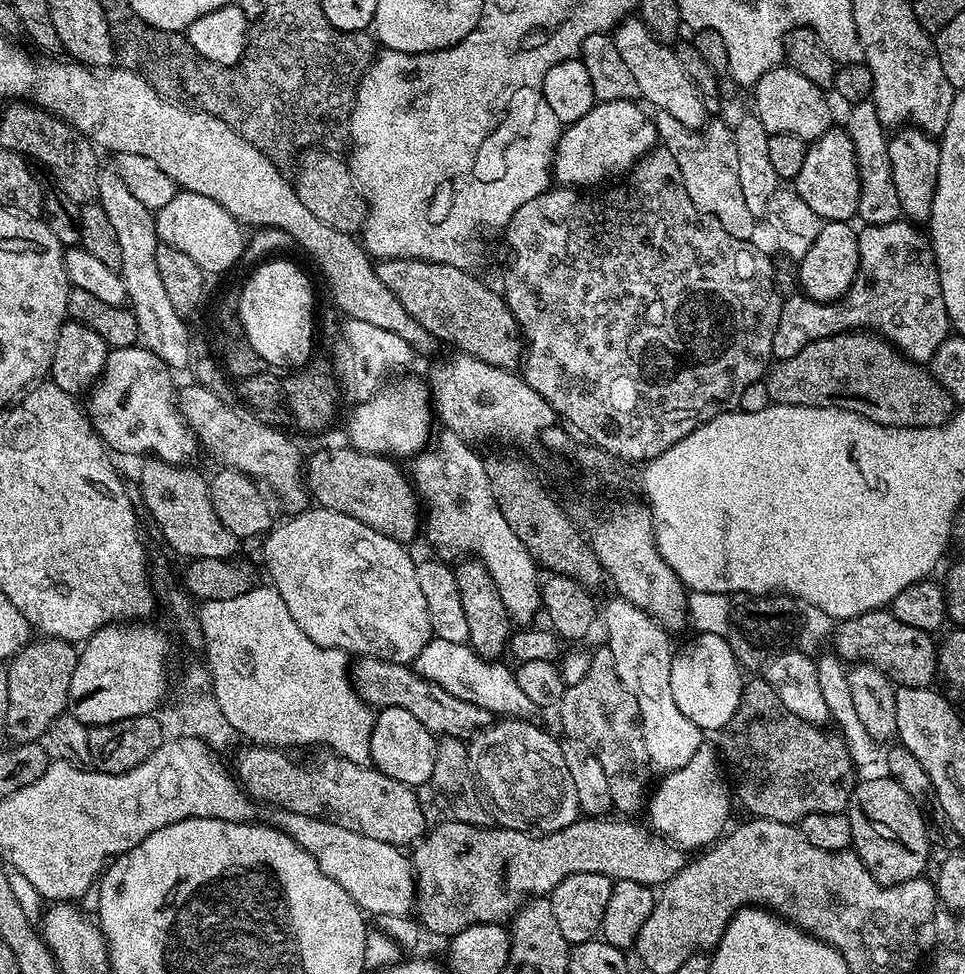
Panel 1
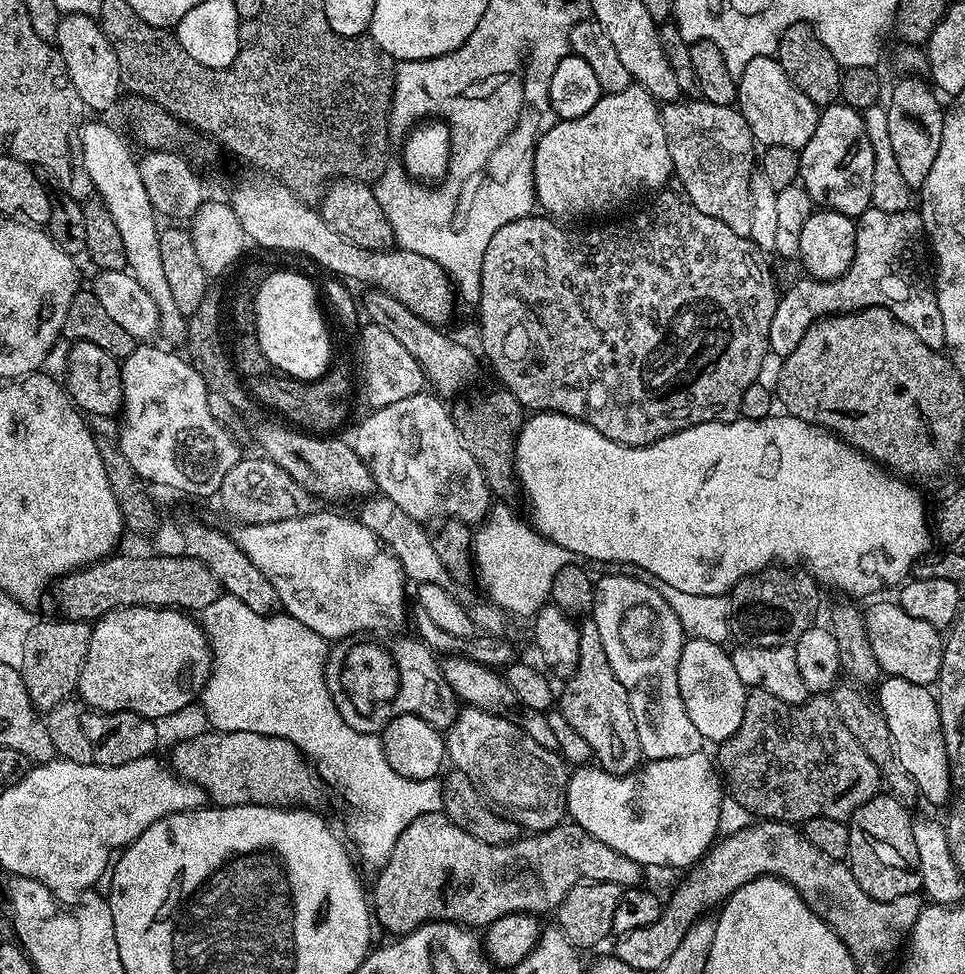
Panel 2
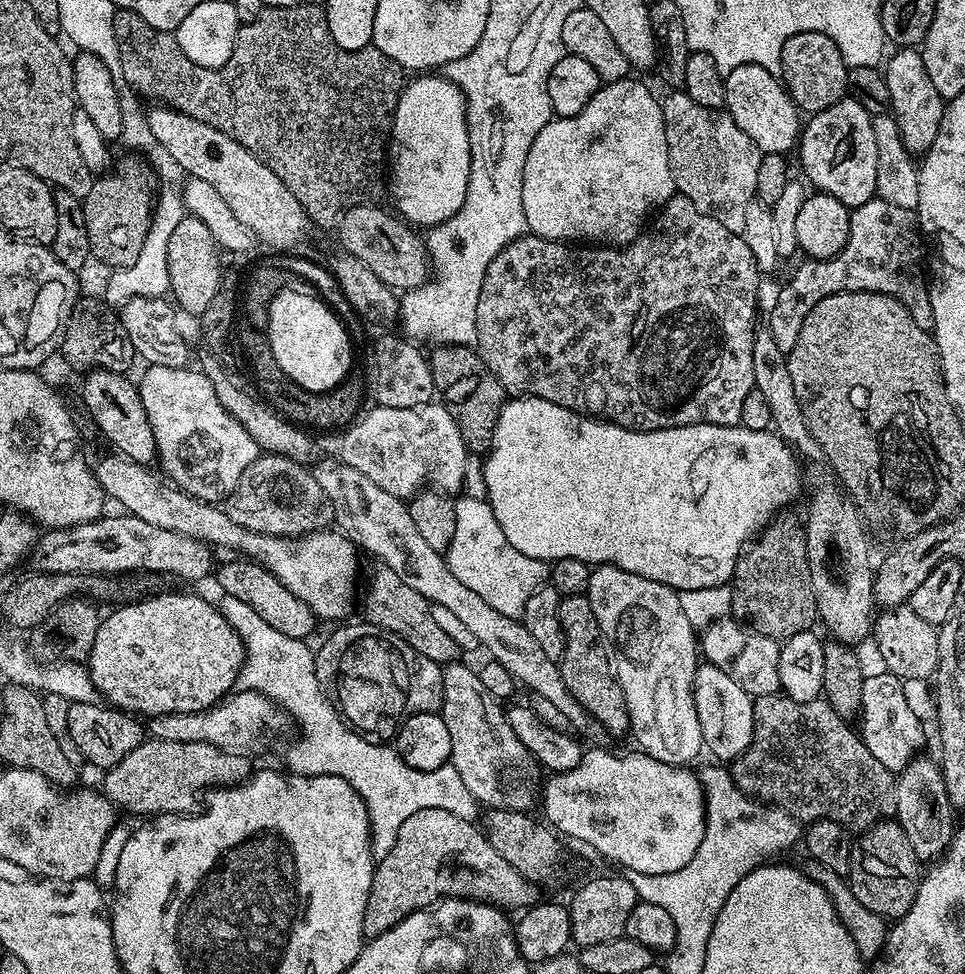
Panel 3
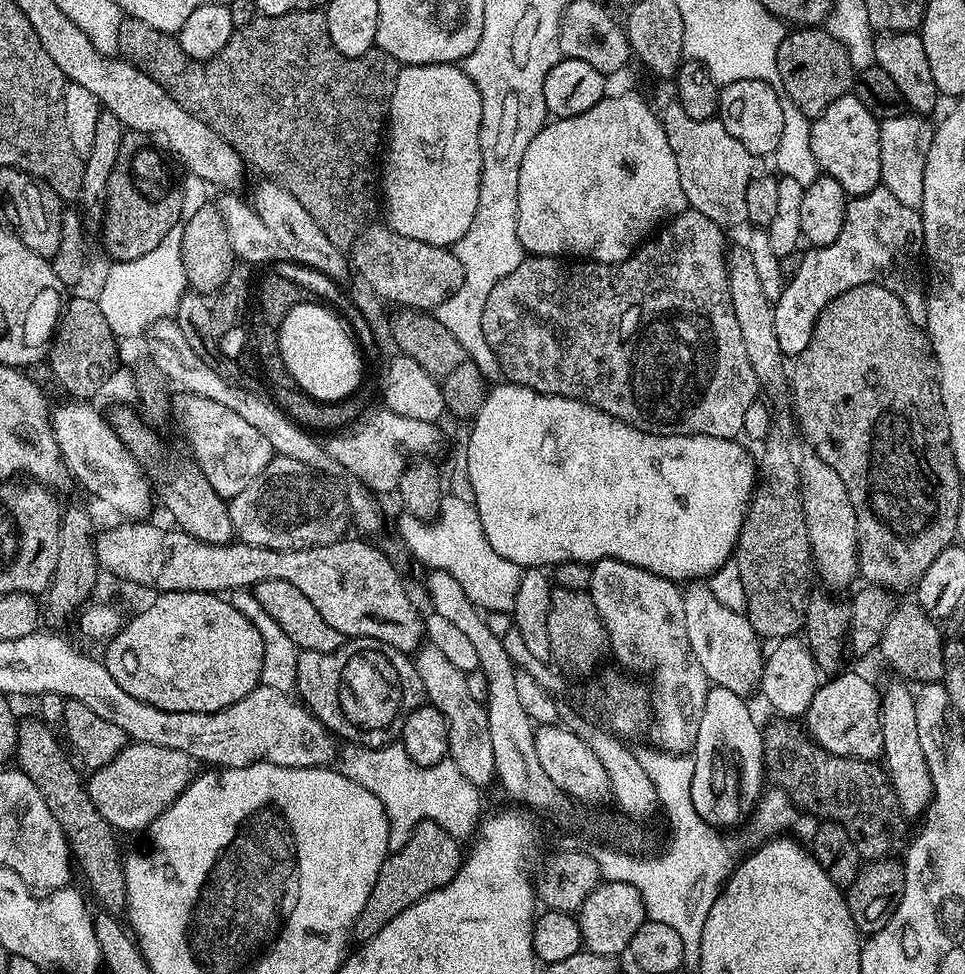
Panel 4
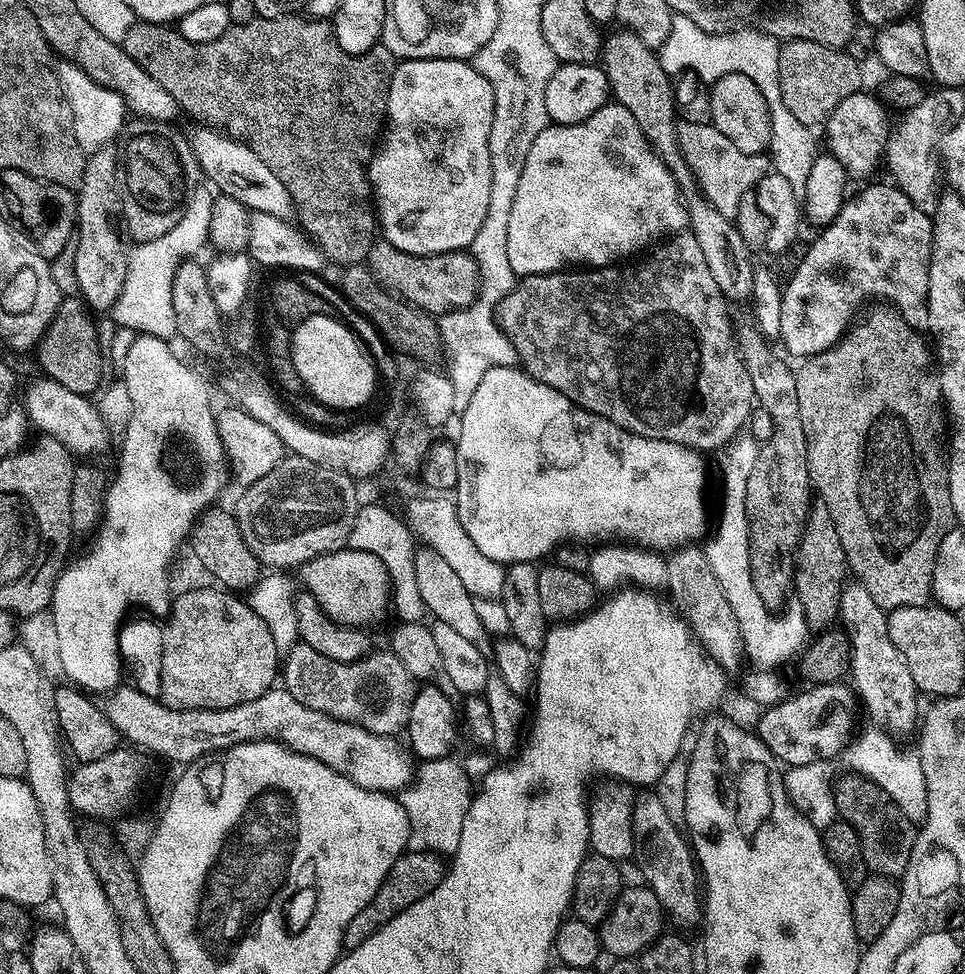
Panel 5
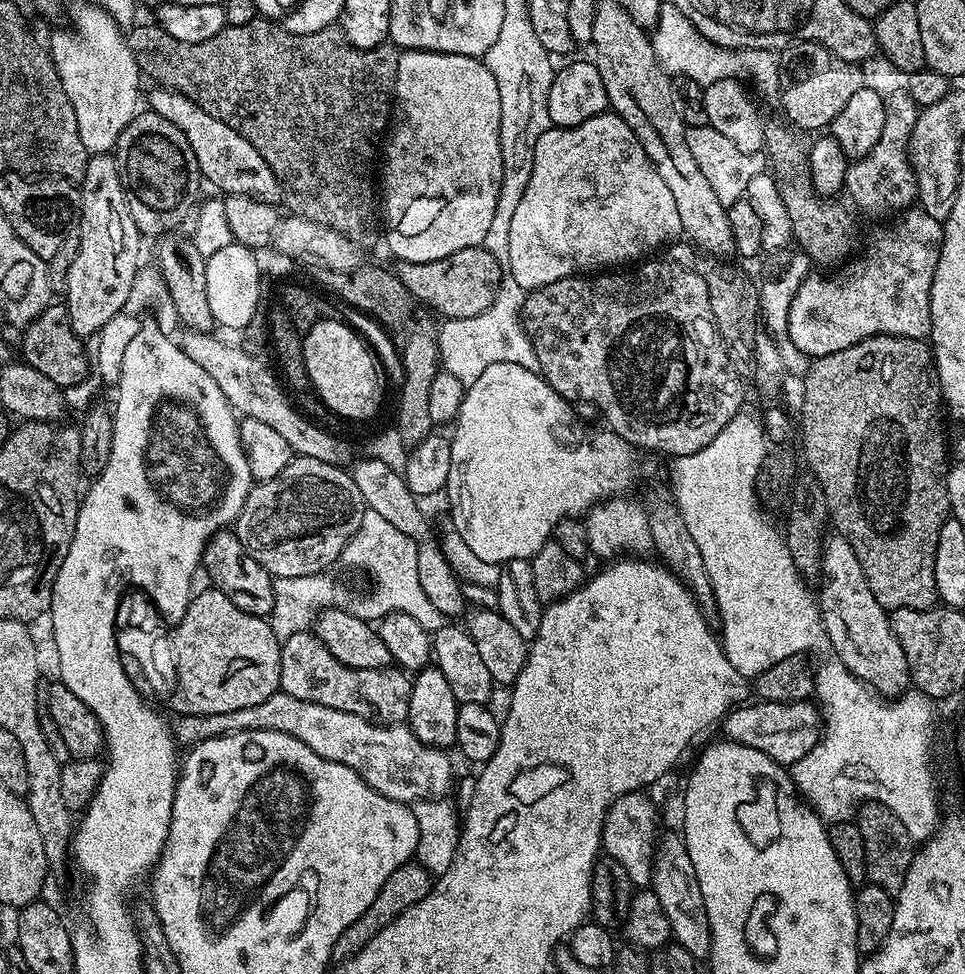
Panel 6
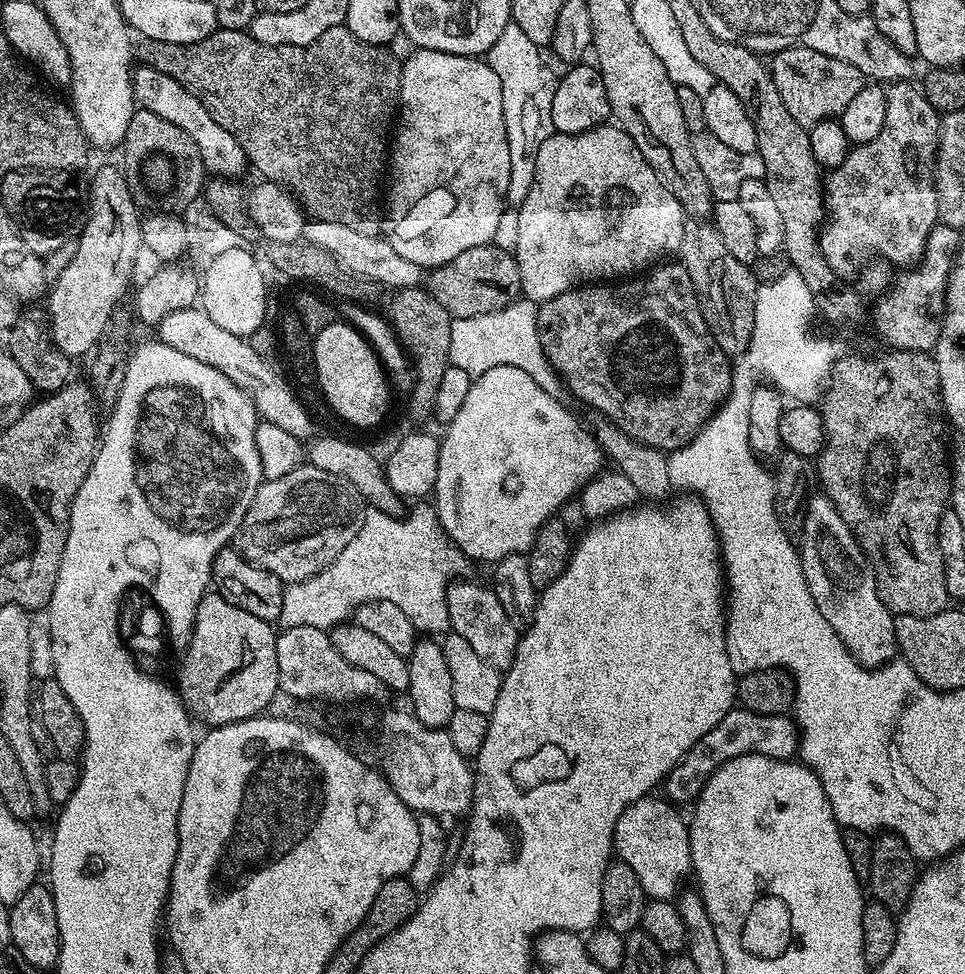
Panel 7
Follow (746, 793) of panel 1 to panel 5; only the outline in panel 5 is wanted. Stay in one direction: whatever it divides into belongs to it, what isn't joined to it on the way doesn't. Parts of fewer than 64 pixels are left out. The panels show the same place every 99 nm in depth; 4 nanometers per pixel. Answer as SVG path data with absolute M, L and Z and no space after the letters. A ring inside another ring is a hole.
M851 774L834 784L834 808L839 819L845 820L862 842L862 858L866 858L869 873L889 878L903 877L916 841L917 825L866 776Z

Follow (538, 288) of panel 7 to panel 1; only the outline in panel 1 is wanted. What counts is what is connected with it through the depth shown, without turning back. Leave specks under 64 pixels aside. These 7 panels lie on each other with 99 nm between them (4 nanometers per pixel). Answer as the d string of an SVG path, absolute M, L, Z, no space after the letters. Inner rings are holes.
M605 100L578 122L567 125L550 156L550 172L560 186L588 190L611 172L627 173L637 160L657 147L656 121L639 108L636 100Z

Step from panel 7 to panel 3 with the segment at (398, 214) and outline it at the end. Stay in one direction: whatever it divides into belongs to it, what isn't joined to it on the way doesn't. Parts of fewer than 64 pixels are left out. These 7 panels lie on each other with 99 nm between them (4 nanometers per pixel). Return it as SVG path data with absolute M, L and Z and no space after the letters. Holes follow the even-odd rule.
M420 74L417 80L409 79L400 92L396 113L392 116L390 133L390 180L396 195L395 211L409 225L435 226L448 220L464 204L470 178L470 138L466 105L460 87L440 74Z

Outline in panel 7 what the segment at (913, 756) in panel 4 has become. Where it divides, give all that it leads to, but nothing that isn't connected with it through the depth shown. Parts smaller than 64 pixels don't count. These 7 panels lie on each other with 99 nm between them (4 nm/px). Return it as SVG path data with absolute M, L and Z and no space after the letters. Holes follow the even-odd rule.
M828 496L807 497L798 551L806 586L818 610L822 610L822 618L834 626L834 634L838 634L850 655L866 668L879 668L893 659L898 652L893 613L878 598L876 574L867 554L860 549L856 535L842 522L842 514L838 514Z

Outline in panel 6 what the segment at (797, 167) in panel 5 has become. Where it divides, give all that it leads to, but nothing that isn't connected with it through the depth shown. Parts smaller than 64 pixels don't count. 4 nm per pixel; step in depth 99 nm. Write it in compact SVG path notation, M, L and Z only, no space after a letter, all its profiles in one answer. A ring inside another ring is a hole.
M671 6L663 9L662 26L657 27L651 37L658 62L670 74L680 75L680 78L701 86L749 76L766 99L772 102L780 99L781 57L774 54L771 48L719 48L717 44L710 43L677 8Z

